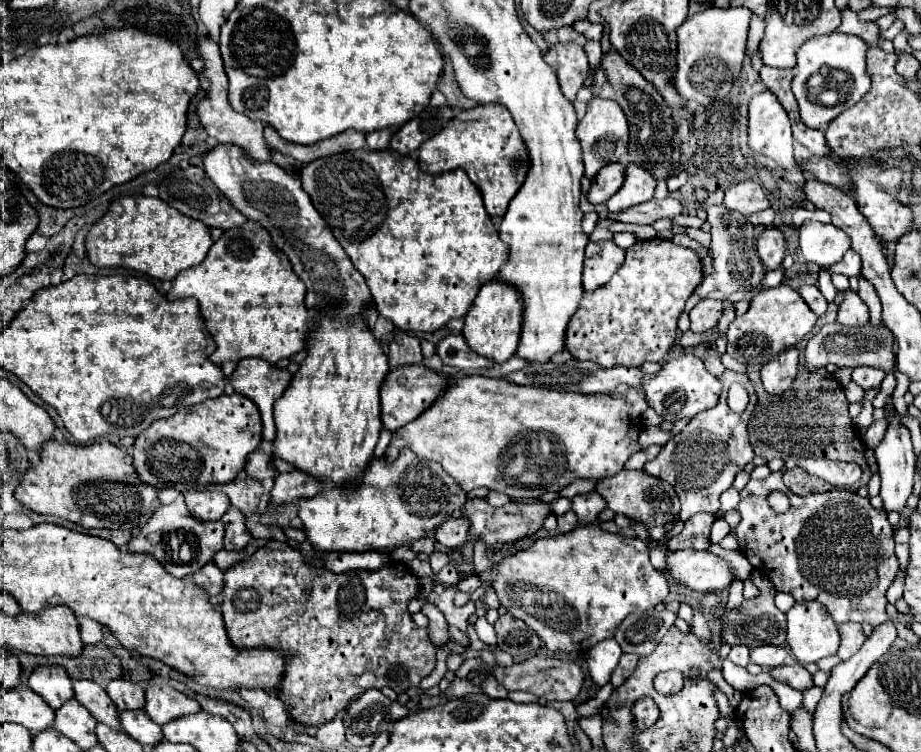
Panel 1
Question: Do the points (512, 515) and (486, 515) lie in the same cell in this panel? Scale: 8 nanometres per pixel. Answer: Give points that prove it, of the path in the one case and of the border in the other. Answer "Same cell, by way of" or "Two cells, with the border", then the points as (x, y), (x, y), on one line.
Same cell, by way of (502, 520)

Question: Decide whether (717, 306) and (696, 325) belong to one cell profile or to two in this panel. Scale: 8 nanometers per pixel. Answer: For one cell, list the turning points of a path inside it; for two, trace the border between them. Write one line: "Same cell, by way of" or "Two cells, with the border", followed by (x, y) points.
Same cell, by way of (704, 306)

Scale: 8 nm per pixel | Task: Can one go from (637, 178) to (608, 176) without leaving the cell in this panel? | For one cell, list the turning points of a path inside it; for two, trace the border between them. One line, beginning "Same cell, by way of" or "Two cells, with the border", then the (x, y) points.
Two cells, with the border (607, 203), (621, 189), (624, 183), (625, 163)

